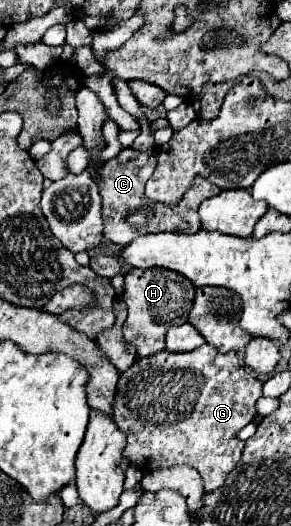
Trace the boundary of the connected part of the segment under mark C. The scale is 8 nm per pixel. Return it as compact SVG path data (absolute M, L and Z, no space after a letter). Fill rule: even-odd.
M124 149L116 159L110 159L102 165L100 173L100 193L104 195L102 215L104 215L104 237L116 245L130 245L140 235L150 233L162 233L162 231L174 231L174 233L198 233L200 231L200 217L198 207L204 199L218 195L218 187L202 177L192 183L192 187L182 195L182 201L178 205L162 205L154 203L148 197L144 197L144 185L150 179L152 171L156 167L156 155L154 153L142 153L134 149Z

